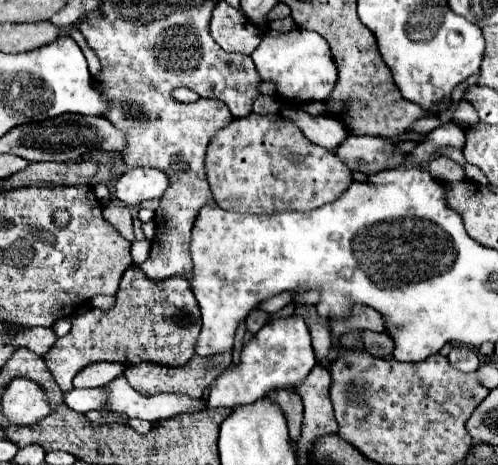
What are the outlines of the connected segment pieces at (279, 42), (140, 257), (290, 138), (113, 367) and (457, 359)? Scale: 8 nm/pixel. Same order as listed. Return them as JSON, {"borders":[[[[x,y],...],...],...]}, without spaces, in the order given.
{"borders":[[[[302,28],[292,32],[266,30],[262,34],[260,46],[252,52],[252,60],[262,80],[272,80],[278,88],[276,92],[294,105],[309,100],[326,102],[326,98],[330,98],[338,82],[338,70],[334,66],[328,42],[310,30],[302,30]]],[[[142,240],[142,242],[132,242],[132,260],[136,264],[142,264],[150,254],[150,242]]],[[[254,112],[246,118],[234,118],[230,124],[226,124],[226,128],[220,128],[212,136],[206,150],[205,171],[218,206],[222,206],[224,210],[250,214],[274,214],[284,210],[308,212],[334,202],[352,182],[350,168],[344,166],[344,162],[336,154],[324,152],[310,140],[306,140],[292,120],[280,114],[260,116]]],[[[96,362],[86,368],[82,368],[74,376],[74,388],[102,388],[112,378],[118,378],[124,374],[124,366],[116,362]]],[[[456,344],[450,350],[448,360],[450,360],[450,366],[454,366],[456,370],[462,370],[462,372],[474,372],[480,366],[478,352],[472,346],[466,346],[466,344]]]]}

